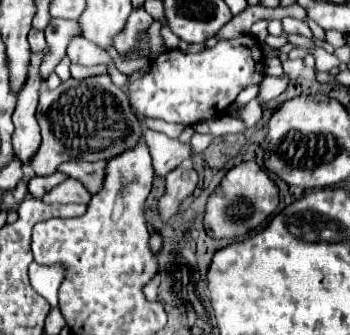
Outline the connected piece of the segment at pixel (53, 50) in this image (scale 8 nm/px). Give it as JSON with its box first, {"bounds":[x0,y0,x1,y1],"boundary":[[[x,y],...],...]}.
{"bounds":[40,19,82,83],"boundary":[[[50,19],[44,35],[46,35],[46,49],[44,59],[40,63],[40,77],[46,83],[50,73],[54,73],[54,67],[64,59],[68,43],[82,33],[80,23],[76,19]]]}

